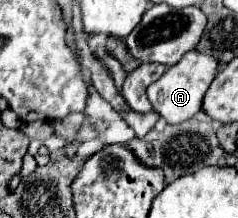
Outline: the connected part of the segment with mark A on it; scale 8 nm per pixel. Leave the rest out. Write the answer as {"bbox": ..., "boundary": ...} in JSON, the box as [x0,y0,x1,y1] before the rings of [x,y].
{"bbox":[147,51,217,123],"boundary":[[[189,51],[183,55],[183,59],[169,67],[155,83],[149,85],[147,97],[153,105],[153,109],[167,119],[167,123],[183,123],[197,115],[203,107],[203,97],[207,93],[207,87],[217,75],[217,59],[211,59],[211,55],[203,55],[201,51]]]}

